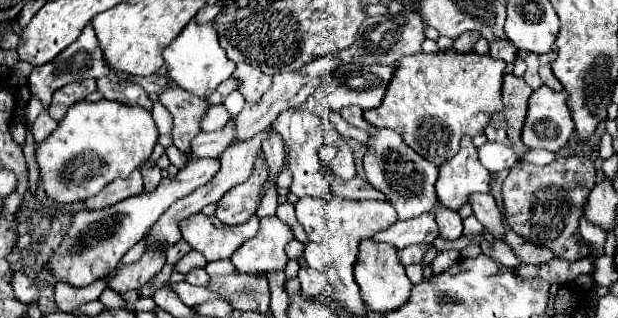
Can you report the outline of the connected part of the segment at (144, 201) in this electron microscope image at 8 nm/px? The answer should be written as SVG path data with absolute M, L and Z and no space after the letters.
M203 159L203 161L191 161L187 167L179 169L177 177L165 177L151 193L141 193L135 197L129 197L127 201L121 201L119 205L111 205L111 209L101 211L79 211L73 217L71 227L67 229L61 245L55 249L49 269L59 281L67 281L73 287L85 287L101 277L107 277L111 271L115 271L121 257L141 239L149 233L151 225L179 199L193 193L197 187L205 185L213 179L213 175L219 171L217 159Z

